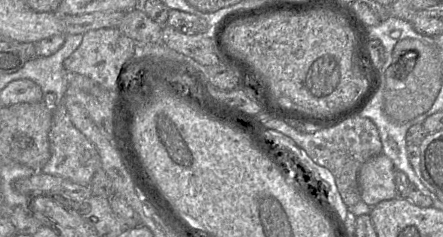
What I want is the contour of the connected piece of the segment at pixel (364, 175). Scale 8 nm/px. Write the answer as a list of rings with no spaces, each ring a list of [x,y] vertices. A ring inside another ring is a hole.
[[[384,153],[365,161],[358,172],[361,200],[373,207],[383,200],[397,198],[395,172],[393,162]]]

